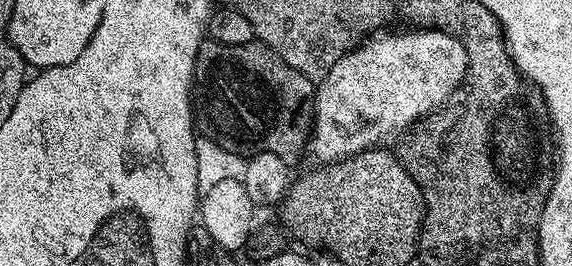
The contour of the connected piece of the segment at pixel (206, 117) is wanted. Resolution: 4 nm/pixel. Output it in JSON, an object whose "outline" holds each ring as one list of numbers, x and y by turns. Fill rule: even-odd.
{"outline":[[205,38,200,44,192,74,192,114,199,134,222,145,222,149,230,149,230,153,245,157,274,153,283,159,295,161,300,154,305,154,310,138,313,102,313,80,286,65,286,61,282,61,282,57,265,43,253,41,246,45,222,45]]}

